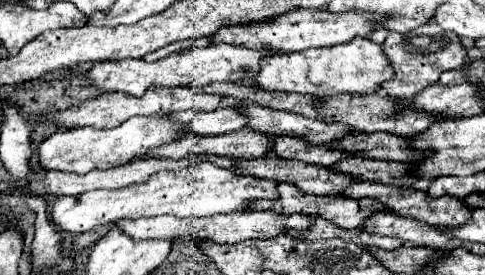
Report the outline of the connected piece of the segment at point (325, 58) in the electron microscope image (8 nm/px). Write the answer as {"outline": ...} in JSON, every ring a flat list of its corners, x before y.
{"outline":[[354,38,354,42,346,42,342,46,310,48,302,52,262,58,256,84,262,86,264,90,296,92,296,94,312,94,316,98,330,98,338,94,352,94,352,96,374,94,382,88,384,82,392,78,394,78,394,68,388,56,384,54,382,46,368,38]]}

